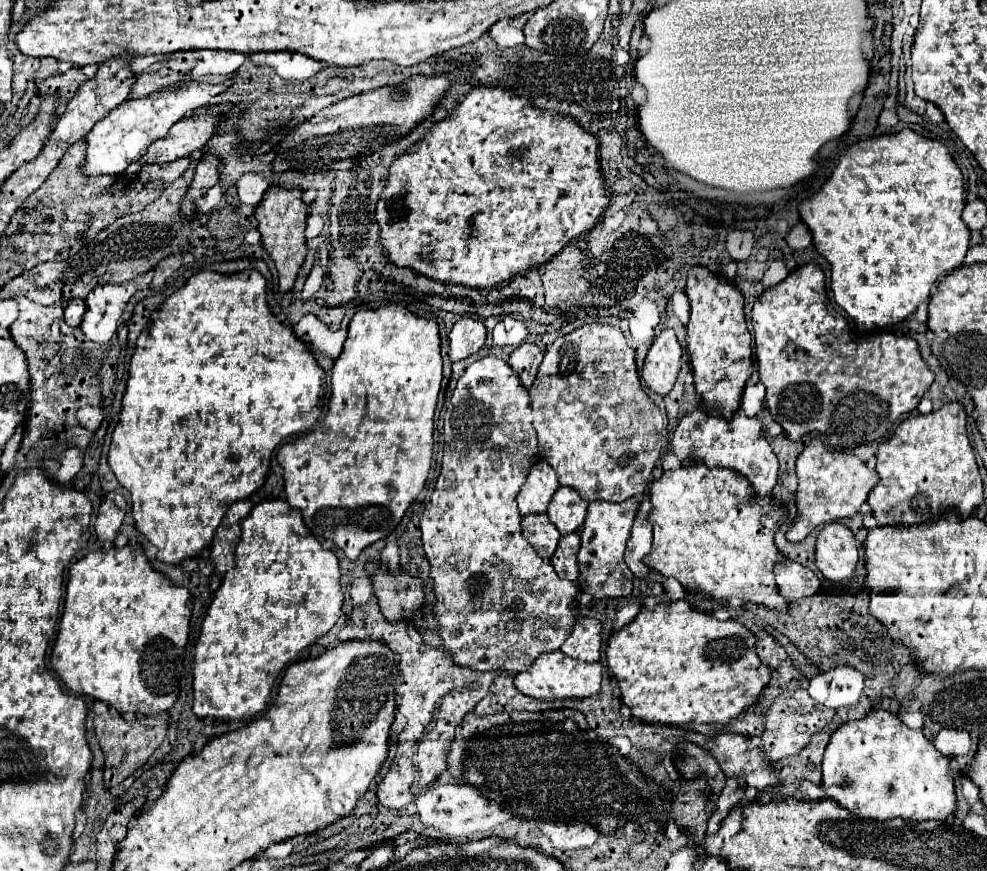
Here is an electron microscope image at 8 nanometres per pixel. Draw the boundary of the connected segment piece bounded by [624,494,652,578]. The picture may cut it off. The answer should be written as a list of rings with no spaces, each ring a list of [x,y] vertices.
[[[648,494],[642,496],[642,504],[640,504],[640,512],[636,516],[636,522],[632,526],[632,536],[626,542],[626,564],[628,568],[634,572],[636,578],[646,578],[650,568],[642,562],[642,556],[650,552],[650,544],[652,544],[652,526],[646,522],[646,514],[650,512],[650,504],[648,504]]]

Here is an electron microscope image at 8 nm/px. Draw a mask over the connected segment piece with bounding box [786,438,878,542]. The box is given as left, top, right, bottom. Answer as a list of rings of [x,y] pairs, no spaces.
[[[812,438],[810,444],[802,450],[802,454],[796,460],[796,474],[798,474],[796,492],[798,514],[792,528],[786,532],[786,538],[790,542],[804,540],[814,528],[822,524],[854,516],[866,502],[868,492],[878,484],[878,474],[868,470],[860,458],[838,450],[830,452],[820,442],[820,438]]]

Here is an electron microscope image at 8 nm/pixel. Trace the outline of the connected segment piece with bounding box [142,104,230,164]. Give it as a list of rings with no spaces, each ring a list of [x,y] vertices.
[[[220,104],[210,110],[198,108],[192,116],[176,122],[166,138],[156,140],[146,150],[142,160],[148,164],[166,164],[190,156],[194,150],[202,148],[208,142],[208,138],[216,132],[220,116],[226,114],[228,110],[230,110],[228,104]]]

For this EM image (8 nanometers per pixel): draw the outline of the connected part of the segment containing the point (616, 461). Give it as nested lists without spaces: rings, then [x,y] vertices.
[[[586,324],[556,338],[544,352],[544,360],[530,388],[530,406],[534,412],[534,430],[538,434],[538,454],[554,468],[560,486],[576,490],[586,502],[622,502],[646,492],[652,468],[660,456],[664,416],[642,390],[634,350],[626,344],[618,328]]]

